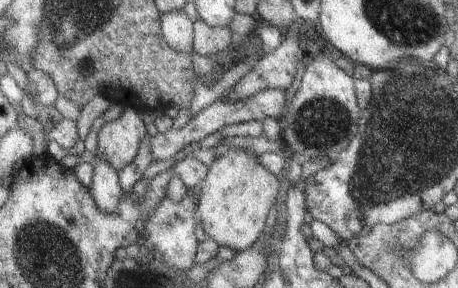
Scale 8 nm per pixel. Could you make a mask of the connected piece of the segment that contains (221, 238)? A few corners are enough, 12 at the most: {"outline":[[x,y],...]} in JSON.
{"outline":[[235,148],[208,166],[197,215],[219,246],[258,241],[275,174]]}

